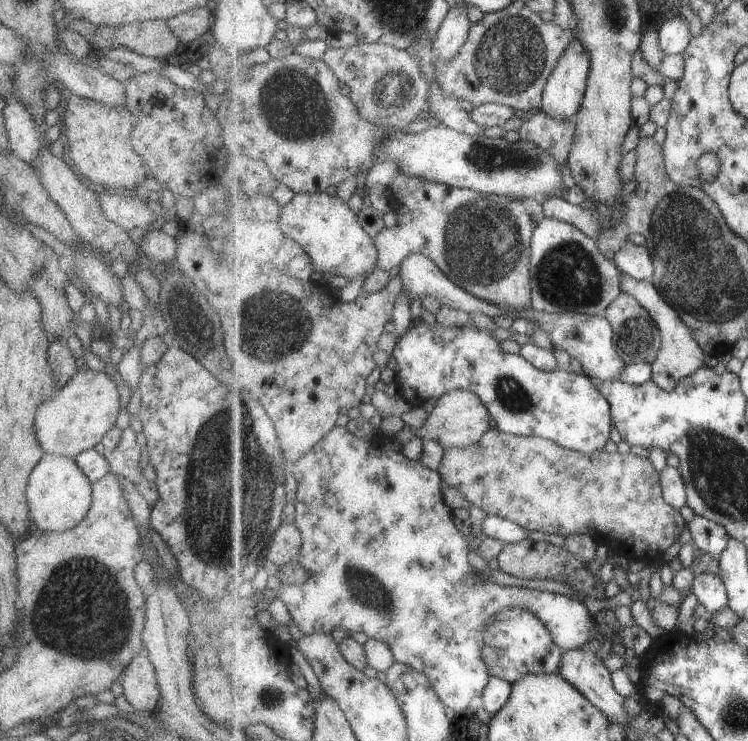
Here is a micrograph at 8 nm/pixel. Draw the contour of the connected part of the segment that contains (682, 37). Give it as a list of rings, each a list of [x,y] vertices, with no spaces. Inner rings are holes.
[[[679,15],[666,20],[659,32],[660,50],[665,56],[685,53],[692,40],[689,24]]]

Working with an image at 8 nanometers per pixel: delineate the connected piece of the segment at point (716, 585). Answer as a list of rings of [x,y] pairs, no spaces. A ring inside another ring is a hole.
[[[702,573],[695,576],[691,591],[695,592],[700,604],[705,607],[703,618],[707,621],[714,613],[730,607],[725,582],[717,574]]]

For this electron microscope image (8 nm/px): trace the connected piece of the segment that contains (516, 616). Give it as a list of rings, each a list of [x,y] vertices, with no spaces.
[[[508,609],[500,613],[484,631],[482,649],[485,663],[492,677],[503,678],[511,685],[528,675],[561,675],[565,652],[554,642],[546,624],[533,611]]]

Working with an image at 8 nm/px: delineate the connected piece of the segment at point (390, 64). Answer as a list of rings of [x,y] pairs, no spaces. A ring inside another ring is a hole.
[[[359,42],[350,48],[329,48],[324,62],[335,72],[339,81],[349,87],[350,98],[356,103],[360,114],[365,119],[381,125],[402,128],[408,122],[414,122],[419,112],[430,112],[430,79],[426,78],[426,72],[422,70],[419,58],[416,58],[409,50],[380,43]]]

